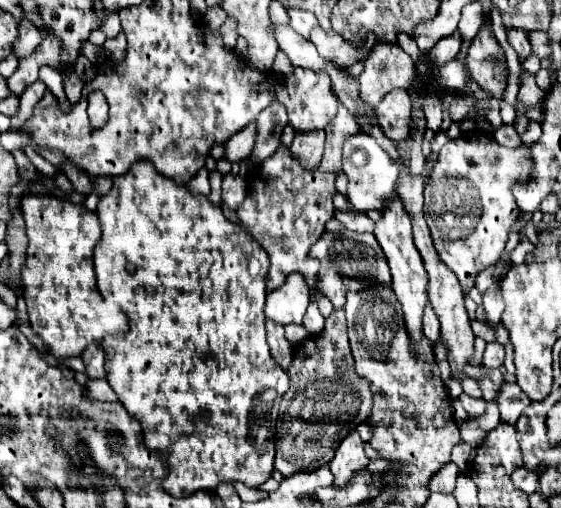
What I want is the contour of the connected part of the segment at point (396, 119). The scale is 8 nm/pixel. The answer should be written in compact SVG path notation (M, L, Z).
M395 89L393 93L387 93L385 99L375 107L375 113L385 137L395 141L409 137L411 97L405 89Z

